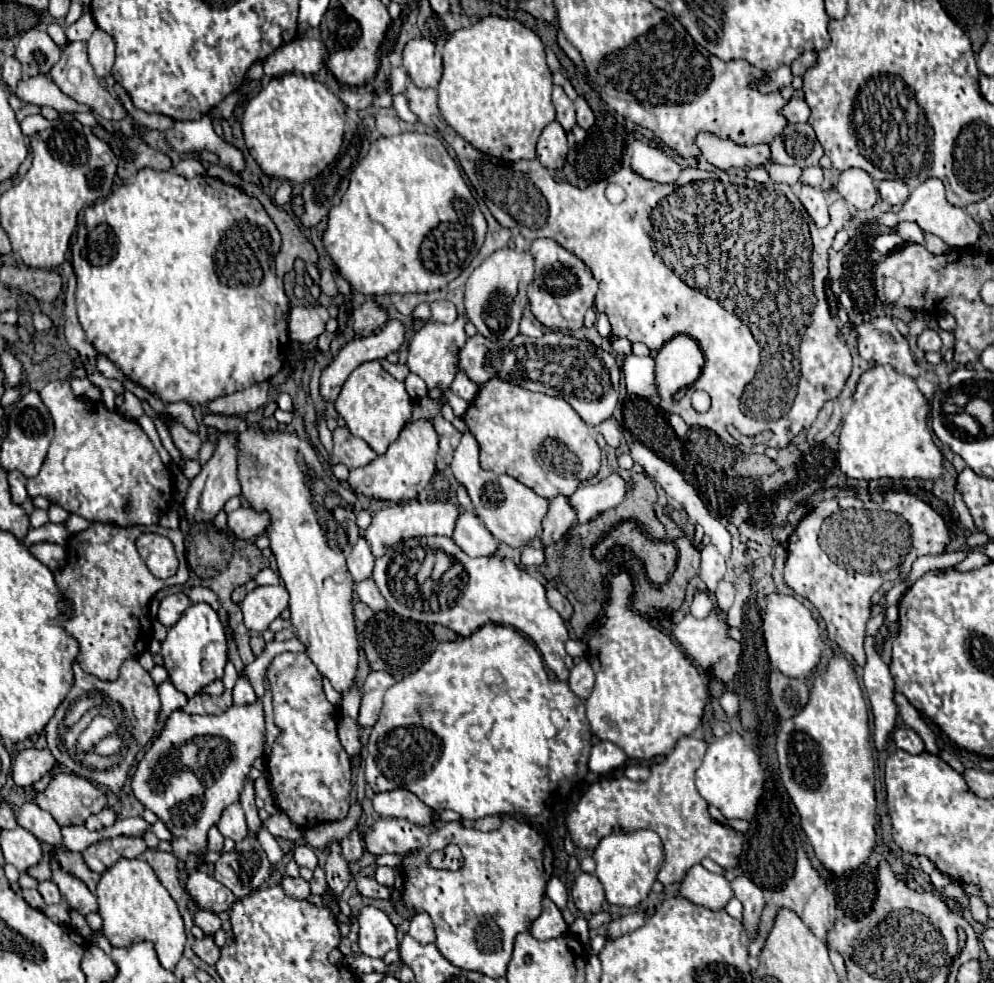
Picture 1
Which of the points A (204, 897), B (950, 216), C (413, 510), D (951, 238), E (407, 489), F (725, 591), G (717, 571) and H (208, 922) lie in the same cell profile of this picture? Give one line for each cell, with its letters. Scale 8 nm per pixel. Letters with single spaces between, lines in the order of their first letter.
A
B D
C
E
F
G
H

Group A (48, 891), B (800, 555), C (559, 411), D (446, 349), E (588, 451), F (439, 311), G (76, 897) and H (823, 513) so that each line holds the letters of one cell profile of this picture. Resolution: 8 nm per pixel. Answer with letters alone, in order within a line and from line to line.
A
B H
C E
D
F
G

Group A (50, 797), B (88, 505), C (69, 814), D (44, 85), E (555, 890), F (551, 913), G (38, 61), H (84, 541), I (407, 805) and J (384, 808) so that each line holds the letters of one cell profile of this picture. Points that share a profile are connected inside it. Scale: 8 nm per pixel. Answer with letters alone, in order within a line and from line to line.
A C
B
D
E
F
G
H
I J

